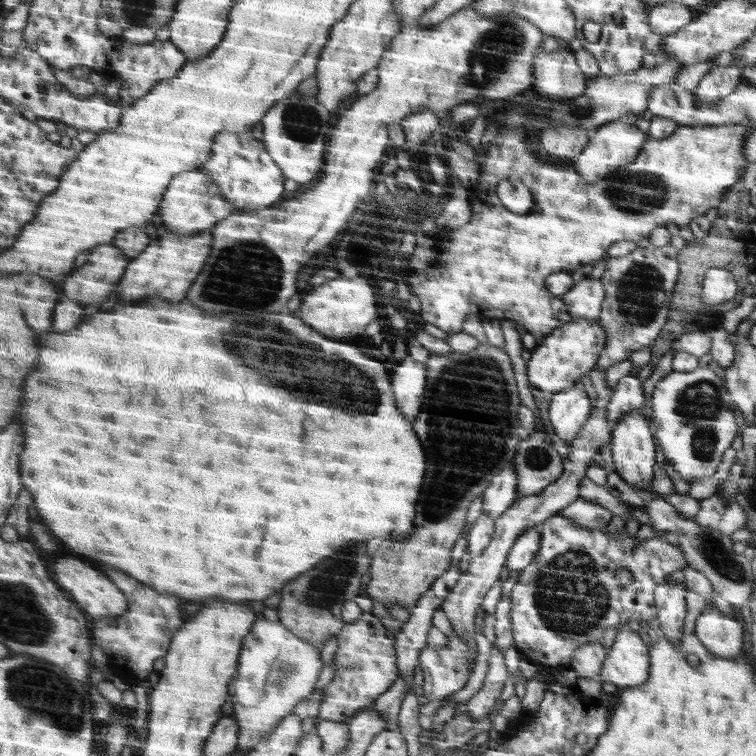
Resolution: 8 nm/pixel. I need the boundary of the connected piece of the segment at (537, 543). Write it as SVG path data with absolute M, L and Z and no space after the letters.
M529 528L524 530L521 536L514 542L513 549L510 550L507 564L509 576L519 575L533 561L541 550L540 530Z

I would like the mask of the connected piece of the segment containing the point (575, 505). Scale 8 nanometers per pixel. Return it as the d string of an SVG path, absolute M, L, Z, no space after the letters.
M578 497L576 501L565 506L564 509L560 509L557 513L564 518L569 518L571 522L578 522L590 530L608 525L613 516L603 506L582 497Z

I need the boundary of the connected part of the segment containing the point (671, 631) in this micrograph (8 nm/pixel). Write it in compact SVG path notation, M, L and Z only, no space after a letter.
M664 582L657 586L657 618L660 632L673 644L681 640L687 613L685 599L688 589L683 583Z

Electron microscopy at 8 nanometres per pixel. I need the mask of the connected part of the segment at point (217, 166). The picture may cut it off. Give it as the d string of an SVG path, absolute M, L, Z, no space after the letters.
M223 130L217 134L211 156L200 170L217 184L226 200L234 203L239 210L266 208L284 194L284 171L273 161L272 155L264 150L262 141L254 140L252 132L240 134Z

